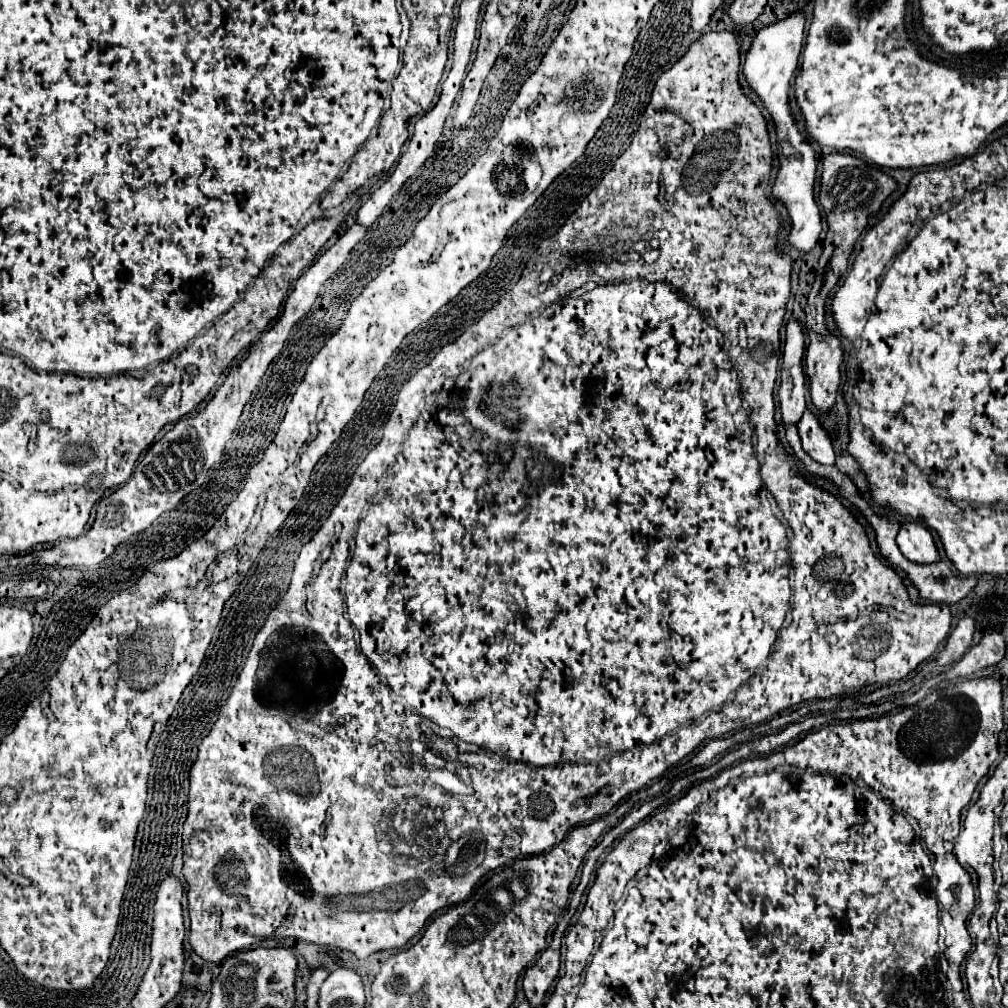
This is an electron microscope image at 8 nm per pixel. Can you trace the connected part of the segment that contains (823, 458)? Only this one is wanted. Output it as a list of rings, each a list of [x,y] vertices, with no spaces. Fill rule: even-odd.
[[[805,409],[801,421],[797,423],[799,427],[799,435],[803,441],[803,449],[819,463],[823,465],[833,465],[835,463],[835,453],[833,453],[833,445],[831,445],[831,437],[829,433],[823,429],[823,425],[819,423],[817,415],[811,409]]]

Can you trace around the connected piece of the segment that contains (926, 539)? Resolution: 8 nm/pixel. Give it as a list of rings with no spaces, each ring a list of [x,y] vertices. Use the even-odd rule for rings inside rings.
[[[915,521],[903,523],[897,533],[897,545],[909,561],[915,561],[915,563],[939,561],[939,553],[933,543],[933,535],[921,523],[915,523]]]

